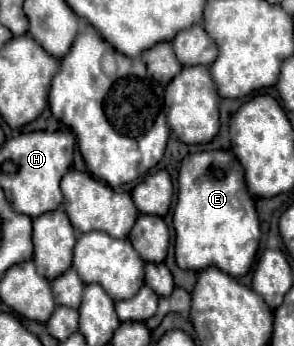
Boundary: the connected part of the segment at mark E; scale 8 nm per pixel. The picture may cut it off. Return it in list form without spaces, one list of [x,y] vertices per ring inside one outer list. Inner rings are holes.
[[[199,151],[181,161],[173,227],[175,259],[181,269],[201,271],[215,265],[233,277],[251,269],[261,229],[255,201],[245,189],[245,175],[233,151]]]

